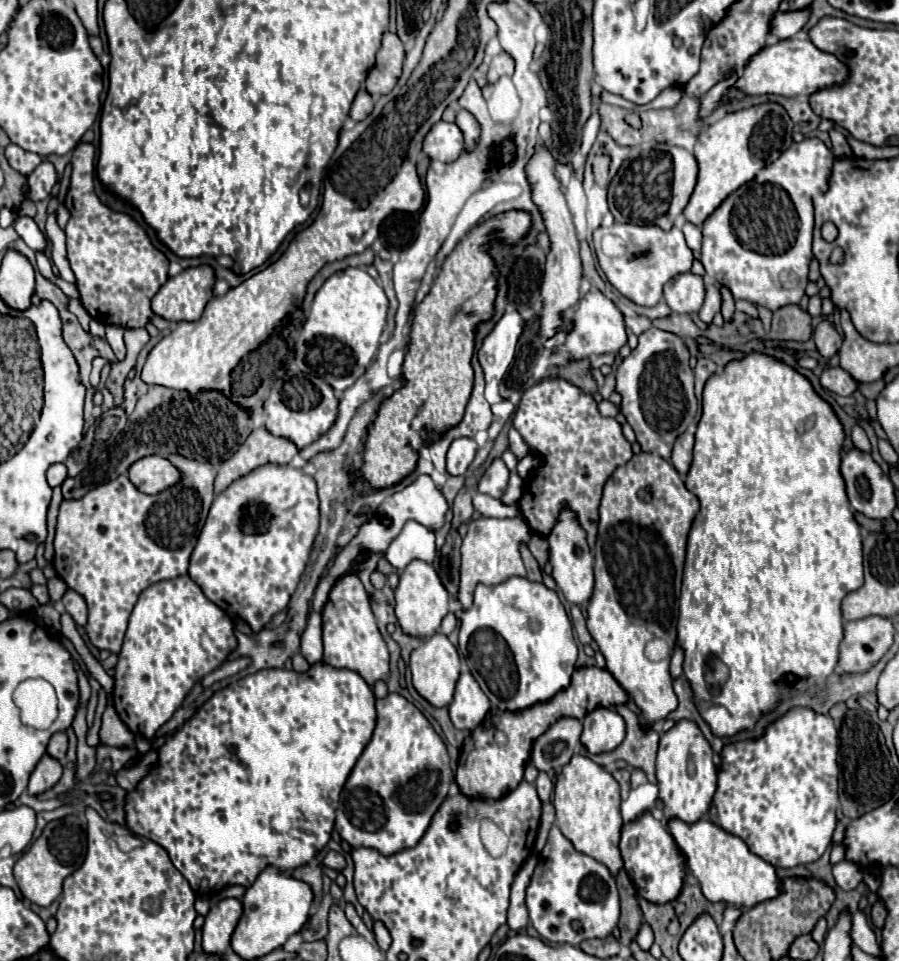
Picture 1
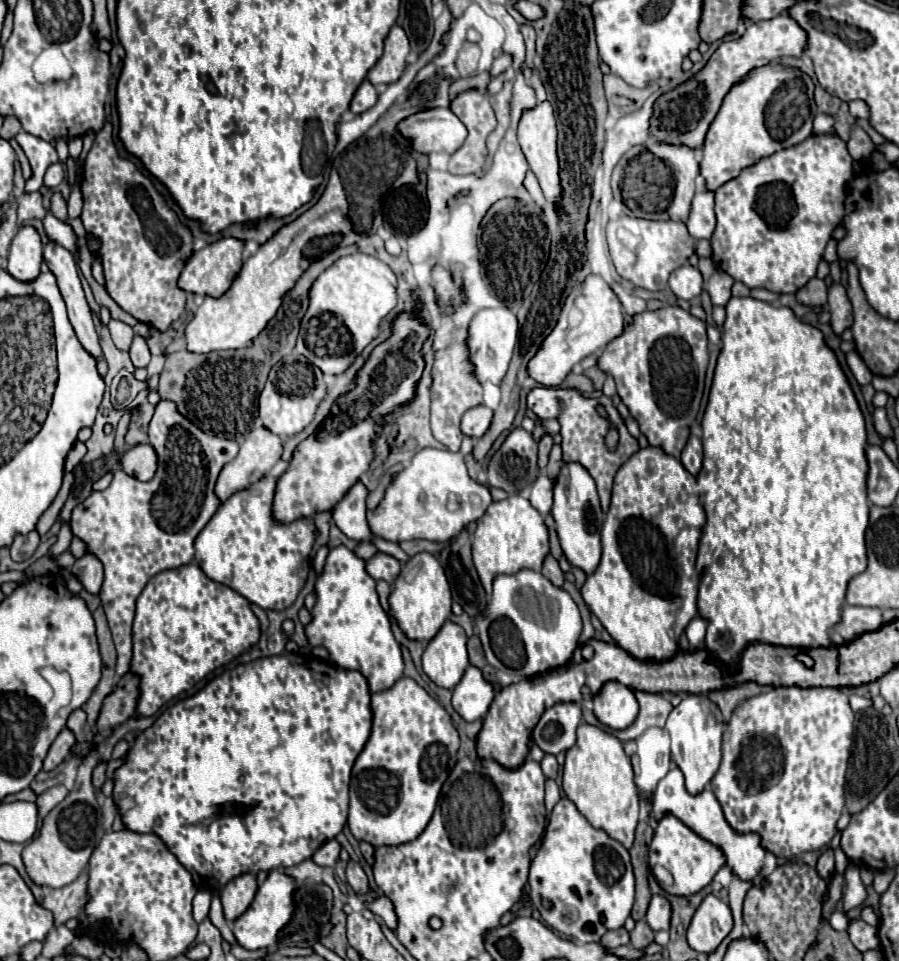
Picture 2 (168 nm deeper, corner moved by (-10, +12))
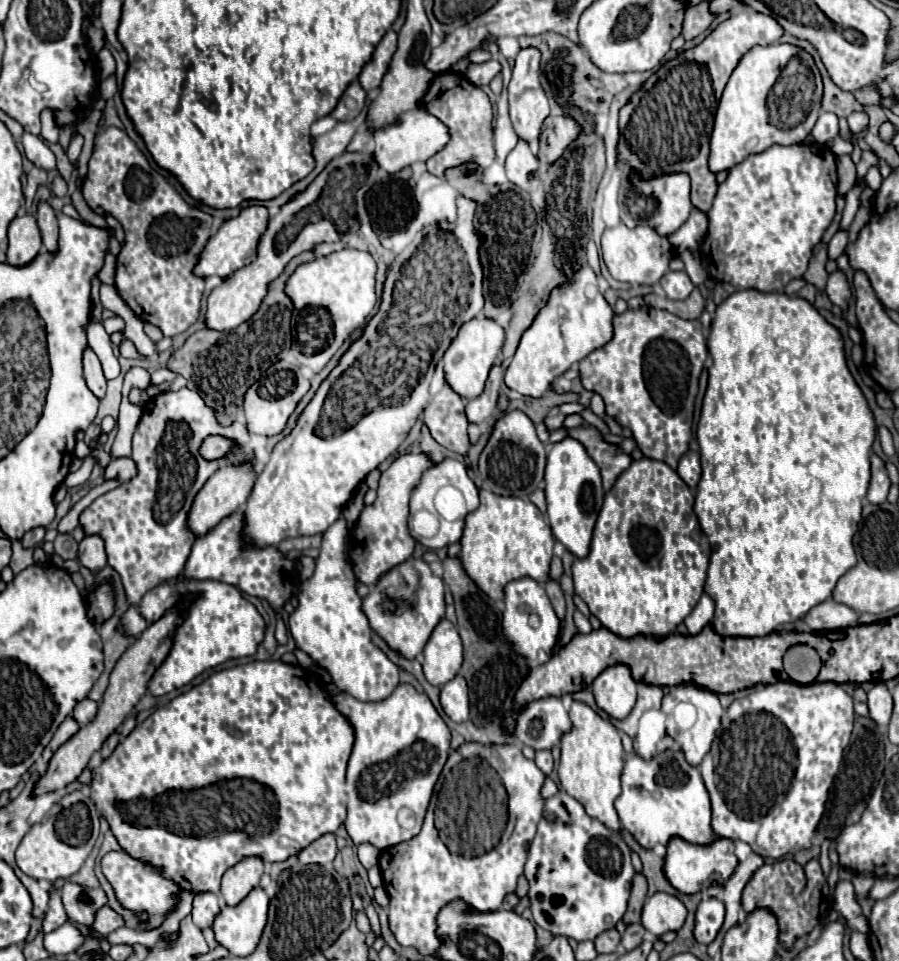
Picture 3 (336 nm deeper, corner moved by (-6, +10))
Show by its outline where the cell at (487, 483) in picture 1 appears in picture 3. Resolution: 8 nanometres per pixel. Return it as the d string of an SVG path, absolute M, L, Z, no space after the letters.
M506 412L494 426L494 432L480 454L480 476L482 476L482 488L500 494L500 496L518 496L528 498L544 478L544 466L546 466L546 450L544 444L538 440L532 420L520 412Z

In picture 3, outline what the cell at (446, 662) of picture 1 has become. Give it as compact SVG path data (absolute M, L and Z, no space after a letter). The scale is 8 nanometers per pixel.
M442 618L424 646L424 676L432 686L450 682L462 666L462 642L456 628Z

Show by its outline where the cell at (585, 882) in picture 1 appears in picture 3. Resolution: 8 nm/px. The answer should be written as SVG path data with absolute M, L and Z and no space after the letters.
M558 790L556 796L546 800L542 820L538 822L538 834L530 844L524 870L524 876L530 884L530 908L538 926L552 932L554 936L566 936L578 942L594 940L598 934L614 928L622 920L628 906L634 872L636 870L630 860L628 844L602 822L590 818L580 802L576 802L564 790Z

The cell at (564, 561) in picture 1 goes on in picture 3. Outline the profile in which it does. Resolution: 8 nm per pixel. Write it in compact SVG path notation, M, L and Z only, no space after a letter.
M564 438L550 448L546 463L546 502L548 520L554 538L566 546L576 558L584 558L590 552L592 530L602 508L604 490L598 466L590 460L584 446L574 438Z

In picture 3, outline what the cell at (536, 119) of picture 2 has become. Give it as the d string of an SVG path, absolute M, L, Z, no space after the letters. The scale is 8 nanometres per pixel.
M524 48L518 52L516 56L516 64L512 70L512 80L508 86L508 100L510 100L510 120L512 126L518 134L520 140L524 140L526 144L530 144L532 140L538 140L544 128L544 120L550 114L550 106L548 106L548 98L540 86L540 76L538 76L538 68L540 68L540 52L536 48Z

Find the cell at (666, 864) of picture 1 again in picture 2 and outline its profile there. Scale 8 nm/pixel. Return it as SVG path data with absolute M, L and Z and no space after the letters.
M670 814L658 822L652 844L648 848L648 856L650 856L650 866L660 864L672 874L674 884L668 886L666 892L676 894L676 896L692 896L694 892L702 890L704 886L712 882L716 872L726 864L726 856L718 846L700 838L698 834L694 834L688 826L684 826L678 818Z

